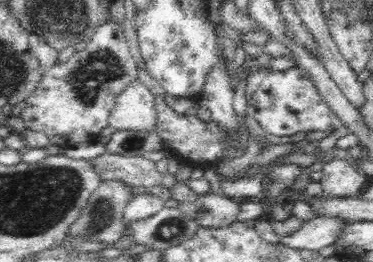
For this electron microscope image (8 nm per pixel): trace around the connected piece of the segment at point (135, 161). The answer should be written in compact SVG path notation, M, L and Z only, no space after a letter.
M105 151L89 160L91 169L97 173L99 182L117 180L121 184L152 188L161 185L163 174L157 170L157 165L147 156L123 156Z

